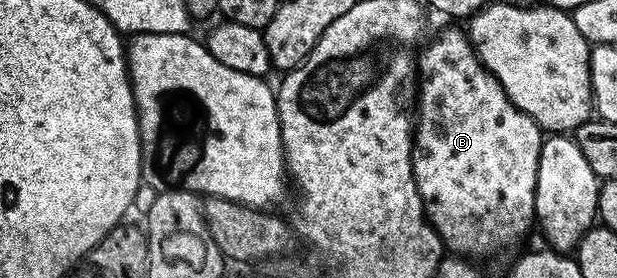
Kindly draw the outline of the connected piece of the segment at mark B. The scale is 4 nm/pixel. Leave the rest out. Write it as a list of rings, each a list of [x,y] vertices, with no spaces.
[[[463,28],[444,29],[436,38],[429,40],[418,53],[418,85],[420,81],[420,94],[416,97],[416,113],[414,109],[414,144],[412,147],[412,166],[414,167],[414,183],[418,183],[418,195],[422,195],[424,210],[428,216],[429,223],[436,228],[444,243],[445,250],[467,259],[477,259],[476,257],[488,257],[491,253],[500,253],[503,249],[508,249],[511,245],[516,245],[531,229],[534,229],[536,221],[536,176],[540,168],[538,159],[544,146],[545,134],[538,123],[530,119],[502,91],[502,85],[494,75],[478,59],[468,34]]]

